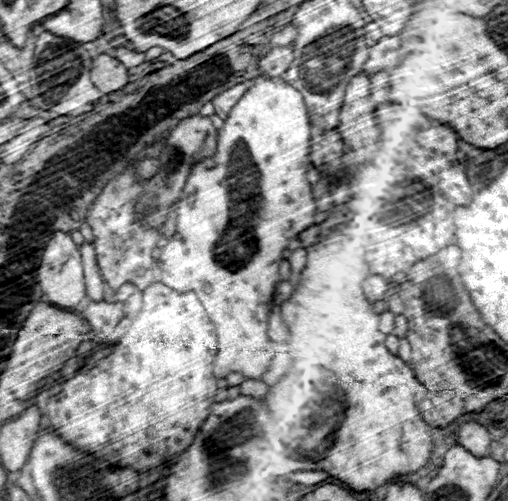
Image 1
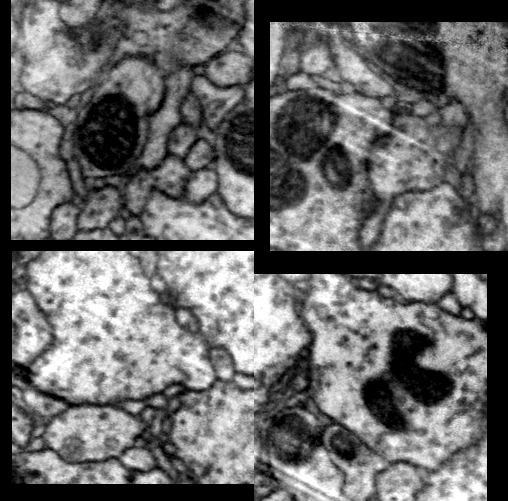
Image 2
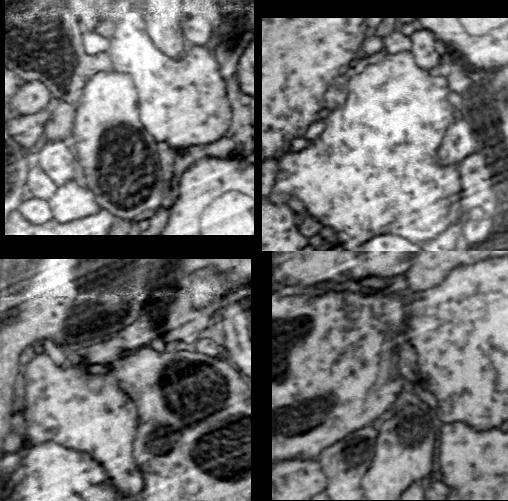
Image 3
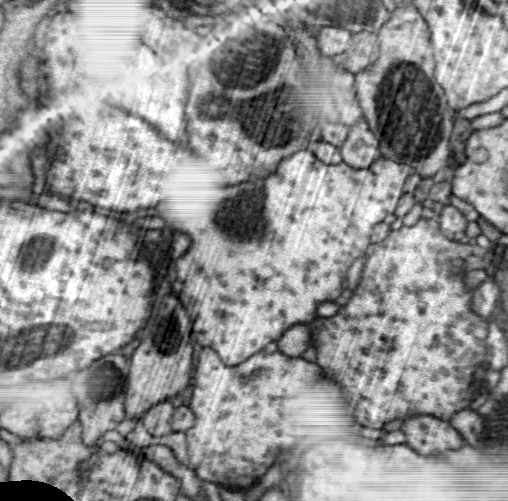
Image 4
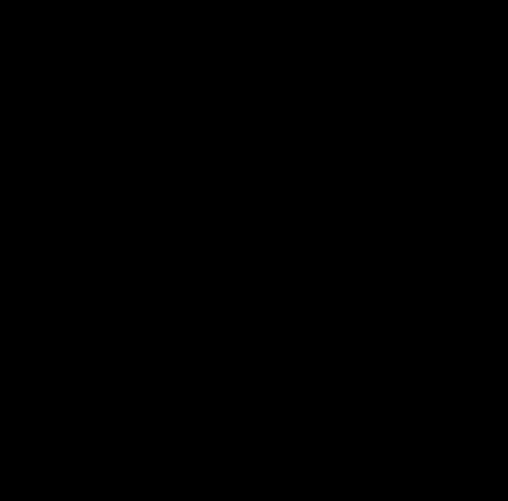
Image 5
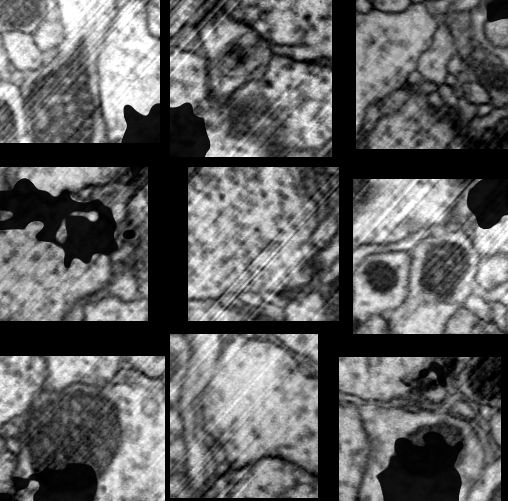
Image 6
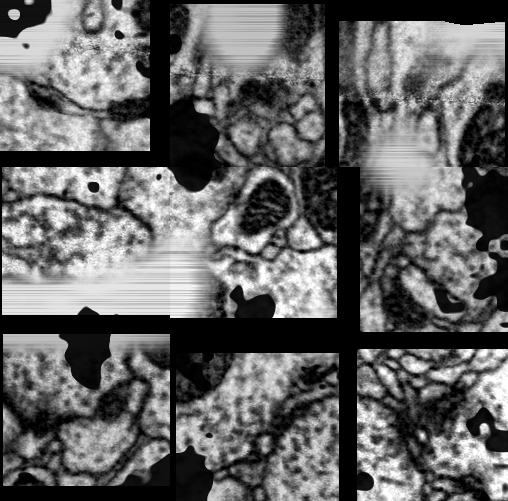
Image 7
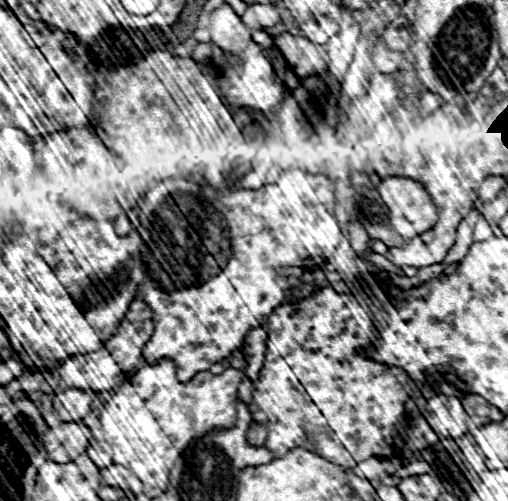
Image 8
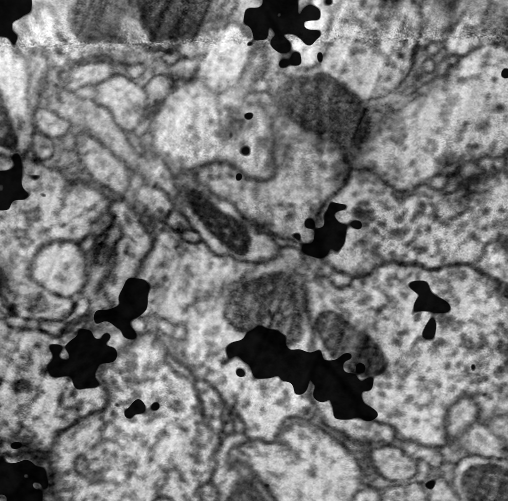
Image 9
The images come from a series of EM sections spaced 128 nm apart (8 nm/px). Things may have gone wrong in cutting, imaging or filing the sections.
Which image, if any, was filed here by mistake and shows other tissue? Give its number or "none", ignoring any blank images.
1

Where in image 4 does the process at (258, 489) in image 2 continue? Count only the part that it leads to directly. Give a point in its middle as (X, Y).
(184, 418)

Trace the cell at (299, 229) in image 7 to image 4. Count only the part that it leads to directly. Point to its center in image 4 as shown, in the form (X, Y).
(361, 148)

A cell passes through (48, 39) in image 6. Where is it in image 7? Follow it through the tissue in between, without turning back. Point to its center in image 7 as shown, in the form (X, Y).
(310, 128)

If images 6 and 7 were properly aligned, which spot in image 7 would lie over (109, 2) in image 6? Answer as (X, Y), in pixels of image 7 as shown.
(373, 117)

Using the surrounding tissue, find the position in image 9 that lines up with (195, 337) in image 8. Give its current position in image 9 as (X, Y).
(266, 397)

